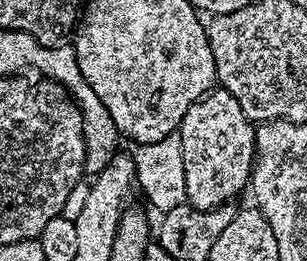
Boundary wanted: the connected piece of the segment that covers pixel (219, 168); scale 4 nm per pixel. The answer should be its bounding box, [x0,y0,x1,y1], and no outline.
[178,96,250,211]

